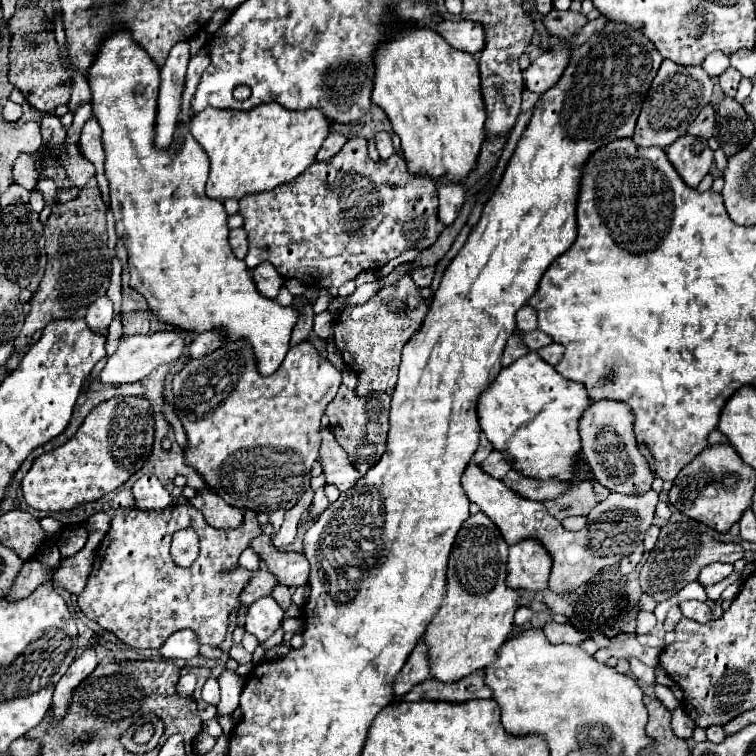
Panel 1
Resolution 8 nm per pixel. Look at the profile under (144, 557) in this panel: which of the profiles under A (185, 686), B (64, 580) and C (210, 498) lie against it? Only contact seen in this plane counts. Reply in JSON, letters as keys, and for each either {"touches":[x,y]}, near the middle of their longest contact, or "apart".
{"A":"apart","B":{"touches":[91,564]},"C":{"touches":[217,527]}}

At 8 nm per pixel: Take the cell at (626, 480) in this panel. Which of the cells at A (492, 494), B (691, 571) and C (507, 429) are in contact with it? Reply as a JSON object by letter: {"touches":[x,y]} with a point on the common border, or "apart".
{"A":{"touches":[630,494]},"B":"apart","C":{"touches":[578,429]}}

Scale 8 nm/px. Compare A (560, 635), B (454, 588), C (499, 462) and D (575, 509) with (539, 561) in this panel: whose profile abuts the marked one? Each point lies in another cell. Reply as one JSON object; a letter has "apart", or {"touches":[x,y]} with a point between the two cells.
{"A":"apart","B":{"touches":[506,572]},"C":"apart","D":"apart"}

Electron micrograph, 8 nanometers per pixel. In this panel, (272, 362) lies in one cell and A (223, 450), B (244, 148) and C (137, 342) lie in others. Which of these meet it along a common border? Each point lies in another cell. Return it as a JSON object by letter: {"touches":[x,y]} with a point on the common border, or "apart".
{"A":{"touches":[254,355]},"B":{"touches":[208,169]},"C":{"touches":[181,328]}}

